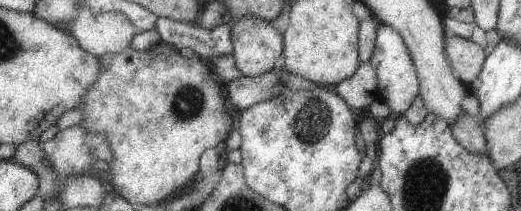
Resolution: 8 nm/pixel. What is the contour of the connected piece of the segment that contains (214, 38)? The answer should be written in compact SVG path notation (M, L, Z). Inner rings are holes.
M159 16L156 30L161 41L173 45L177 50L189 47L196 55L208 59L229 56L233 51L232 24L224 22L211 30L199 29L195 23L171 20Z

